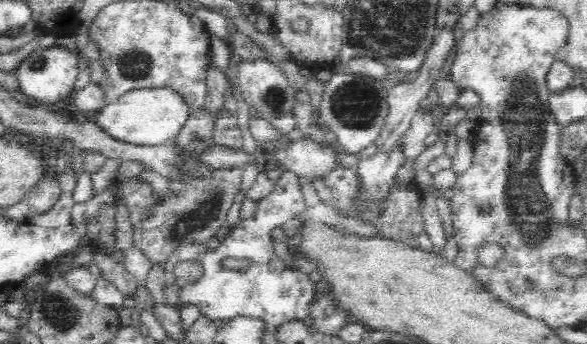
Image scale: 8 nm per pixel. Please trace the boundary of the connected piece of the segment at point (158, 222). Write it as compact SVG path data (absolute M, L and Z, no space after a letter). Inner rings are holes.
M233 166L212 170L214 175L202 181L171 183L172 193L162 200L163 204L159 204L155 216L142 227L134 228L135 248L140 248L152 264L159 264L169 258L169 252L173 252L177 244L187 244L188 241L206 244L215 232L226 225L229 208L241 186L242 170L241 166Z

